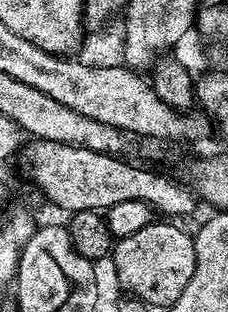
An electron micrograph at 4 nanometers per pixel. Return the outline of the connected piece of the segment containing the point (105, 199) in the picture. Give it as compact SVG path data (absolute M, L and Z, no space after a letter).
M31 140L20 149L17 162L23 165L31 182L52 202L66 212L76 210L97 210L106 212L113 204L122 204L124 200L141 200L149 204L152 210L171 220L179 220L182 214L191 214L195 210L197 198L186 185L174 182L163 174L146 170L143 166L134 166L131 162L122 162L122 157L113 154L93 152L89 148L57 144L53 140Z

